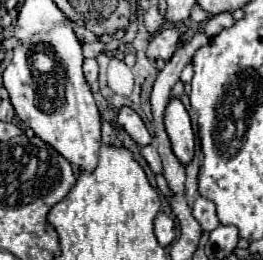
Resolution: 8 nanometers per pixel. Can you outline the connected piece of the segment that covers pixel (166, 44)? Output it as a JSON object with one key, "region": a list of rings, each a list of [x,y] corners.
{"region":[[[178,26],[158,30],[158,32],[152,36],[150,44],[148,44],[146,56],[148,56],[150,60],[152,60],[152,58],[164,58],[164,60],[170,58],[170,56],[176,52],[178,44],[180,44],[182,32],[184,32],[184,30],[178,28]]]}

